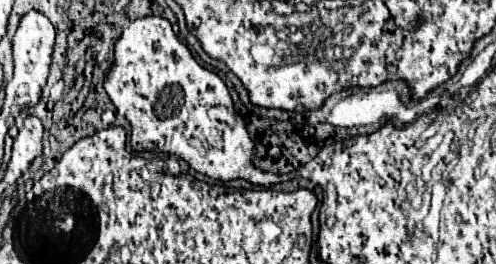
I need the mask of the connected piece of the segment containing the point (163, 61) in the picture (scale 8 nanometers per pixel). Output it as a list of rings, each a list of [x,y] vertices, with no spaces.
[[[163,17],[135,19],[121,33],[121,37],[115,43],[115,65],[109,71],[103,87],[109,99],[113,101],[113,105],[117,107],[117,111],[125,115],[131,125],[130,143],[134,151],[151,149],[151,151],[179,155],[195,171],[219,181],[245,179],[261,187],[287,181],[285,175],[273,175],[253,165],[255,143],[247,131],[245,118],[233,106],[227,85],[217,73],[207,71],[193,59],[191,51],[177,39],[167,19]]]

